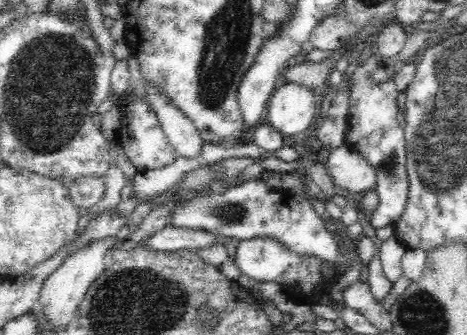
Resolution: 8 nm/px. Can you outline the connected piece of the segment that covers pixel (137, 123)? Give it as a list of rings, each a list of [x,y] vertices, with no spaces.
[[[132,90],[120,101],[121,126],[117,130],[116,140],[118,145],[124,150],[128,161],[132,163],[137,172],[162,169],[177,158],[174,148],[169,144],[166,134],[158,121],[156,112],[151,111],[150,106],[132,96]]]

